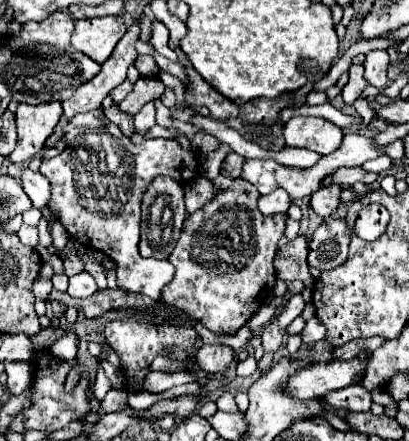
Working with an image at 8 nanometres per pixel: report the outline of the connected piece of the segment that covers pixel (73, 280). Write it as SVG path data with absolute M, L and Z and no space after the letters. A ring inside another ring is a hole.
M87 271L69 277L69 289L67 289L67 293L69 293L71 297L75 297L75 299L85 299L85 297L93 295L95 291L97 291L97 285L95 285L93 277L91 277Z

